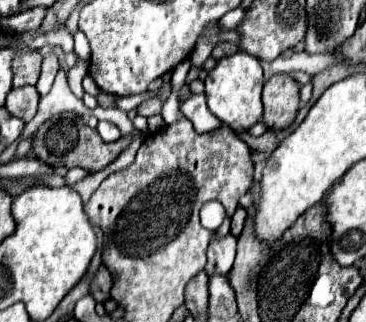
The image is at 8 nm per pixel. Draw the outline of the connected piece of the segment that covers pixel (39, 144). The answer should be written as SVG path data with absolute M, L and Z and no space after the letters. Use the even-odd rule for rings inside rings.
M60 113L60 115L52 117L52 121L48 125L44 125L46 127L44 131L40 125L32 137L34 157L50 167L82 167L90 173L96 173L96 171L104 169L106 165L110 165L132 143L132 139L150 133L150 131L134 131L130 135L120 137L114 143L106 143L106 141L102 141L102 137L98 137L96 129L90 129L84 123L84 119L80 115L76 115L76 113ZM60 115L64 115L64 117L60 117Z

